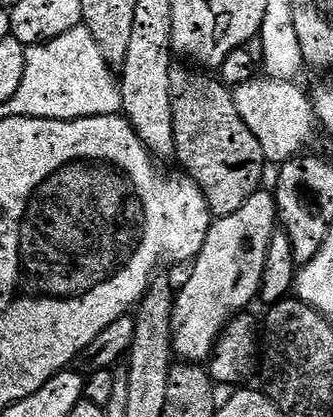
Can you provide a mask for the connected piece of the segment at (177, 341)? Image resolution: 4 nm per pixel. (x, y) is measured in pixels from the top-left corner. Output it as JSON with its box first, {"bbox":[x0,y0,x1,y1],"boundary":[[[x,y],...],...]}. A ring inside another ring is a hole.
{"bbox":[171,189,277,361],"boundary":[[[260,189],[255,194],[249,197],[249,201],[245,201],[245,205],[241,205],[241,209],[237,209],[232,215],[221,215],[218,216],[212,222],[211,227],[207,230],[207,236],[205,237],[205,245],[201,249],[201,253],[196,255],[193,260],[193,266],[195,268],[191,271],[191,276],[183,283],[183,288],[178,288],[175,297],[175,308],[171,310],[171,349],[172,352],[180,360],[183,361],[207,361],[210,360],[214,350],[215,344],[219,341],[219,336],[222,334],[224,327],[237,315],[242,309],[247,309],[247,306],[251,302],[256,302],[259,286],[263,280],[263,270],[265,269],[265,257],[267,256],[267,249],[269,247],[269,241],[271,236],[277,229],[277,212],[275,209],[275,197],[270,190]]]}

